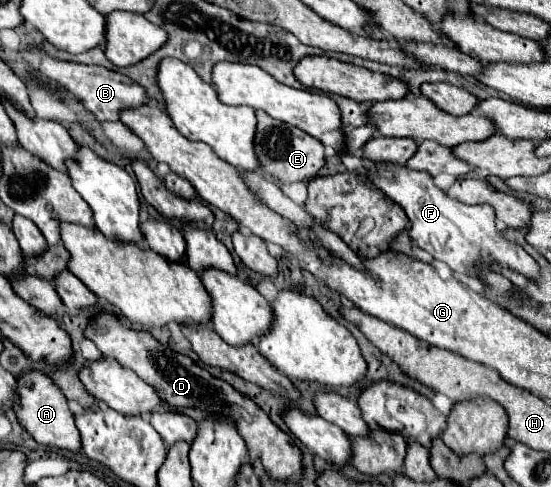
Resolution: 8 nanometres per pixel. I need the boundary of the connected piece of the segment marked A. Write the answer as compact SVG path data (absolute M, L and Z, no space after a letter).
M30 371L18 377L18 389L20 389L20 413L16 413L16 417L20 425L26 431L30 431L38 443L48 445L48 447L66 449L66 451L82 449L82 437L78 433L78 427L74 425L74 415L68 407L68 401L44 373Z

